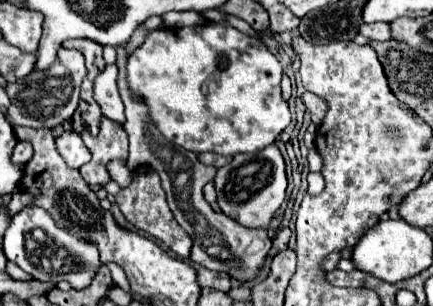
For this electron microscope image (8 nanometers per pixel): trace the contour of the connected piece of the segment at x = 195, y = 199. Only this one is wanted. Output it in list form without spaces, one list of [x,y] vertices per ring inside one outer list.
[[[117,46],[117,68],[119,68],[119,92],[125,104],[125,124],[123,128],[129,134],[129,170],[135,170],[139,164],[149,164],[161,178],[163,190],[167,192],[167,204],[179,222],[179,226],[191,236],[193,250],[191,260],[199,266],[205,266],[209,270],[221,270],[229,276],[245,282],[259,274],[259,268],[263,266],[263,260],[271,248],[271,240],[267,236],[265,228],[245,228],[239,226],[239,222],[227,218],[225,214],[213,212],[213,208],[203,198],[203,186],[213,180],[215,168],[205,166],[197,160],[195,152],[183,150],[181,146],[173,146],[159,134],[159,128],[151,122],[147,114],[147,104],[141,102],[141,98],[127,86],[127,46]]]

